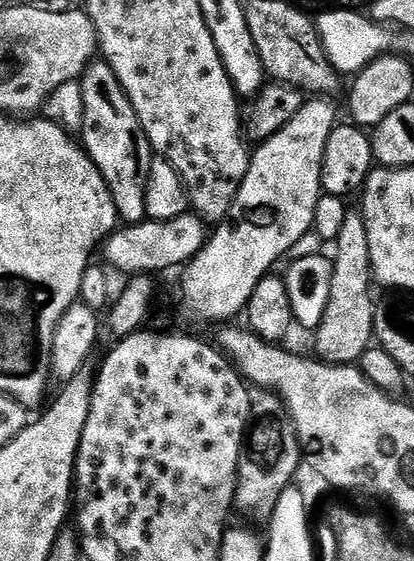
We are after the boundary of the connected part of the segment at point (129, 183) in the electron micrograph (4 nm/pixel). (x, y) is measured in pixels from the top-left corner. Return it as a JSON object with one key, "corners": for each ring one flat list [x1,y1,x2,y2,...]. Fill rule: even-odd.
{"corners":[[94,61,85,68,85,74,79,80,83,89,83,121,79,128,79,139,93,164,99,169,111,197,115,201,118,220,122,224,146,222,147,201,145,186,149,176,149,166,154,156,151,154,149,139,141,127,139,117,119,81,115,77,115,69,111,69,104,61]]}

